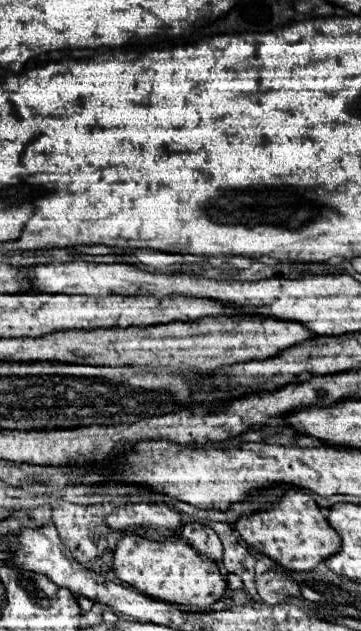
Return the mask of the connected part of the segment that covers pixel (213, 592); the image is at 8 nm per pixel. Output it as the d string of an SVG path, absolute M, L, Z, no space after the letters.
M123 534L113 554L113 572L121 582L151 598L183 606L207 608L215 604L227 590L227 580L223 578L221 570L213 562L207 562L203 556L199 556L185 540L181 540L181 536L155 542L139 534Z

